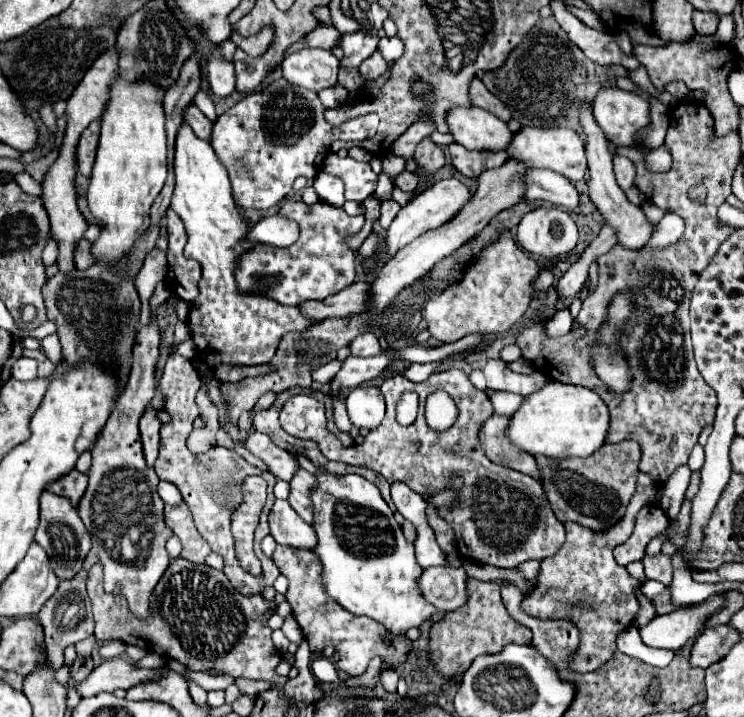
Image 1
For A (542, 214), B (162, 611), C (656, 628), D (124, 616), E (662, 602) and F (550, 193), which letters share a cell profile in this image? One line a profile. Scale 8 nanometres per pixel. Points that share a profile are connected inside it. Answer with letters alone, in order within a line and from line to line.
A
B D
C
E
F

